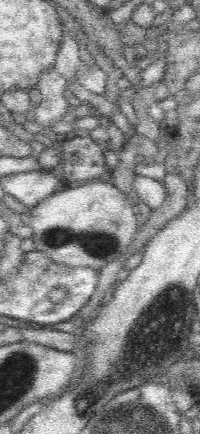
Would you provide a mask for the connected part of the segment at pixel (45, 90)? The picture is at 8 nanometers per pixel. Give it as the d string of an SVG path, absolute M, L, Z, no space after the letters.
M54 67L41 75L39 81L36 88L41 92L41 103L33 109L34 120L47 126L57 122L71 108L64 96L69 82Z

